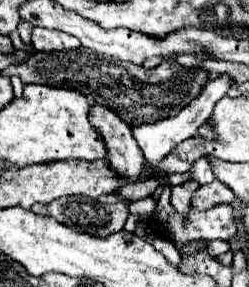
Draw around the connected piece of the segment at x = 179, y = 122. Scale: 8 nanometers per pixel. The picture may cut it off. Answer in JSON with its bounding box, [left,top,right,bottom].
[132,74,230,201]

